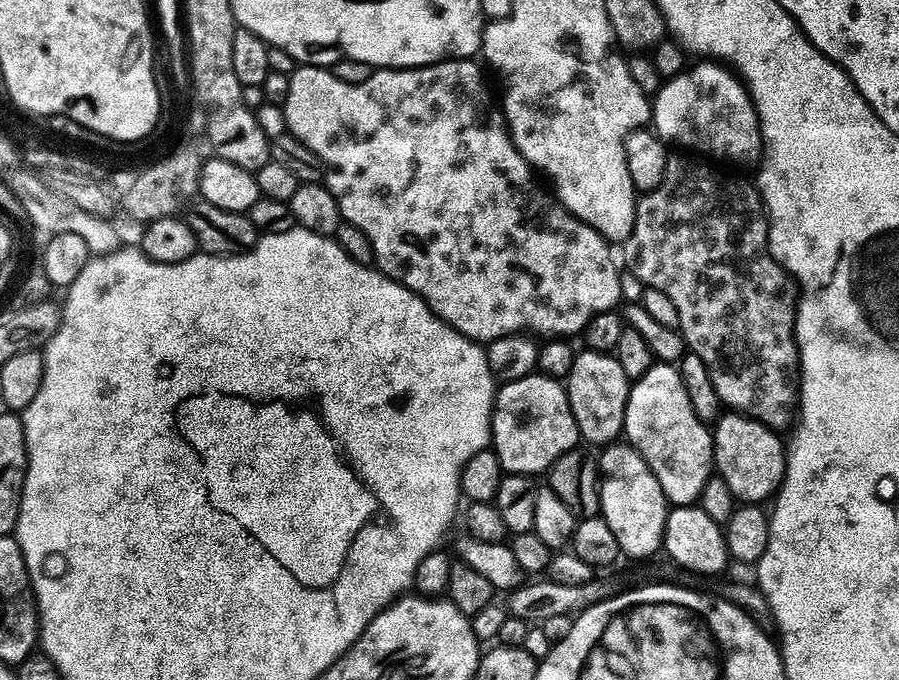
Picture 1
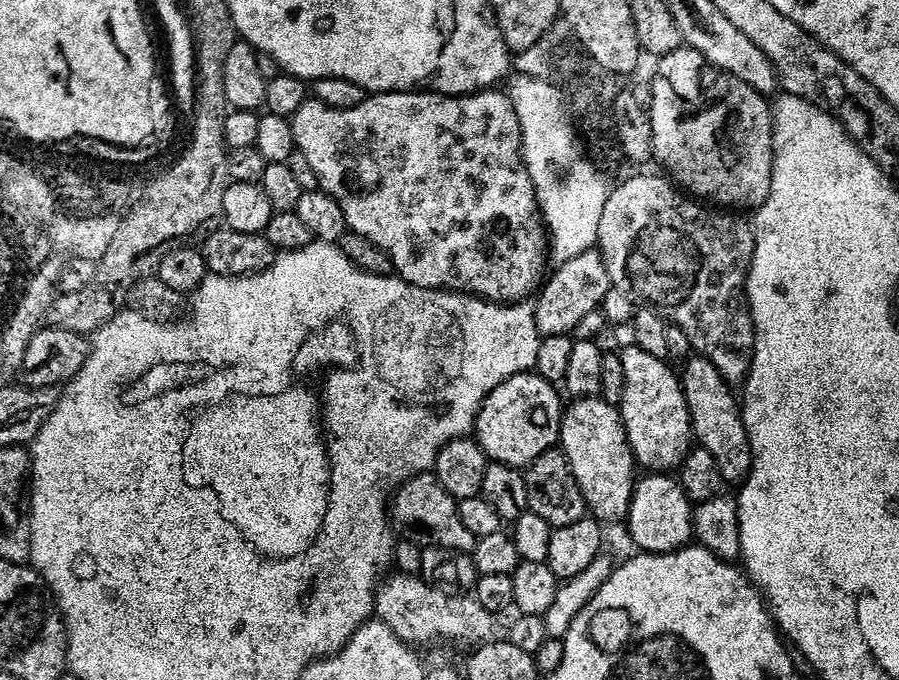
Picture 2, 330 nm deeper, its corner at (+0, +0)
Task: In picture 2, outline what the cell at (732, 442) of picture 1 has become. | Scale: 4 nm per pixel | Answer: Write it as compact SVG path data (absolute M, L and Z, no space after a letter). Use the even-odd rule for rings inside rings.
M689 355L683 361L682 368L684 372L679 373L680 385L686 398L695 443L710 450L725 485L739 485L752 469L752 451L737 393L736 396L732 393L735 392L733 385L724 380L722 374L718 374L714 362L710 362L705 356Z

